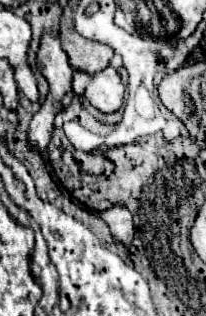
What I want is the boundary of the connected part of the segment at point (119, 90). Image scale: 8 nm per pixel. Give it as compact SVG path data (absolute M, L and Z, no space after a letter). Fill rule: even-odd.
M109 65L107 69L93 75L85 87L85 99L103 113L113 113L121 107L123 101L123 81L119 73Z

